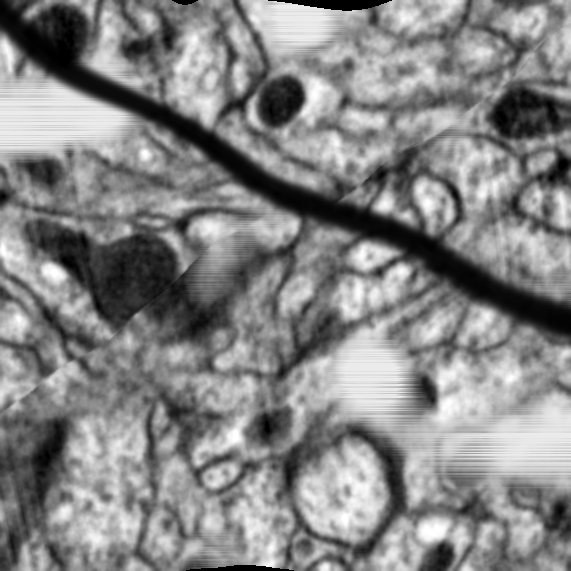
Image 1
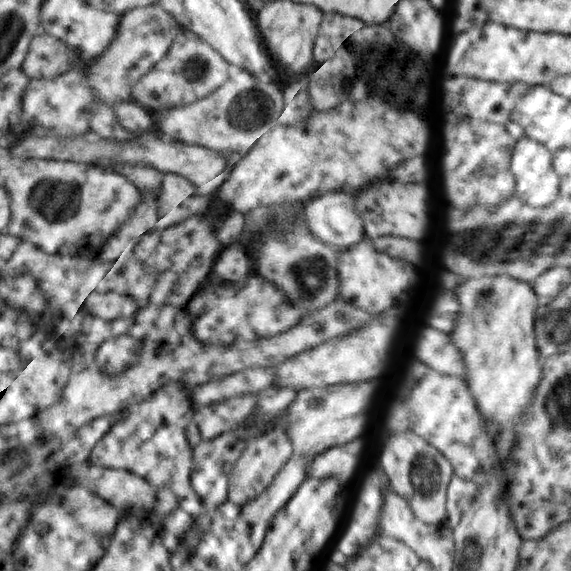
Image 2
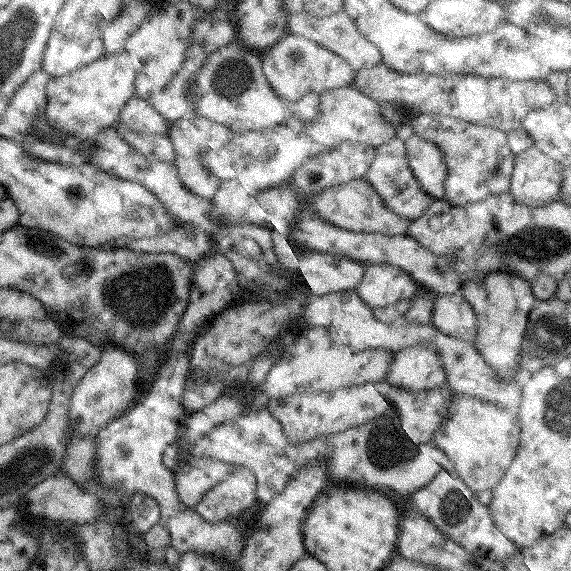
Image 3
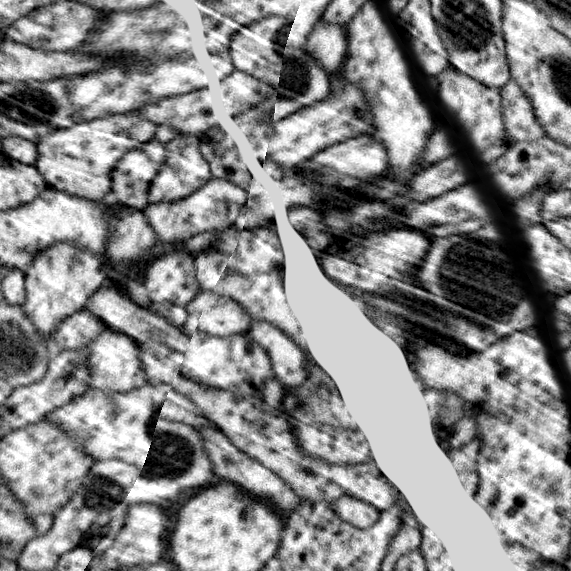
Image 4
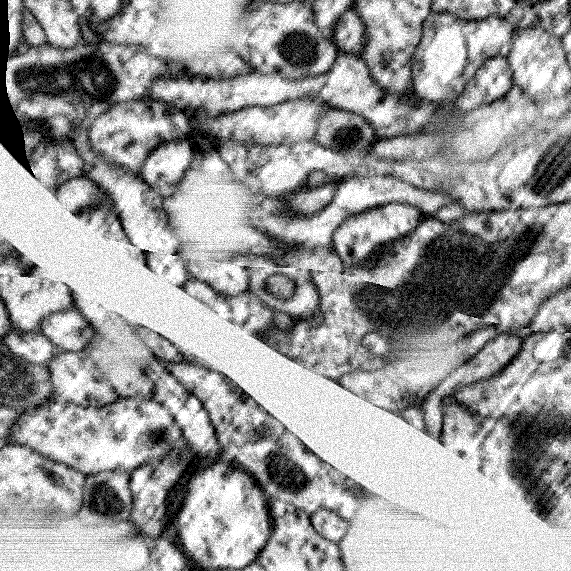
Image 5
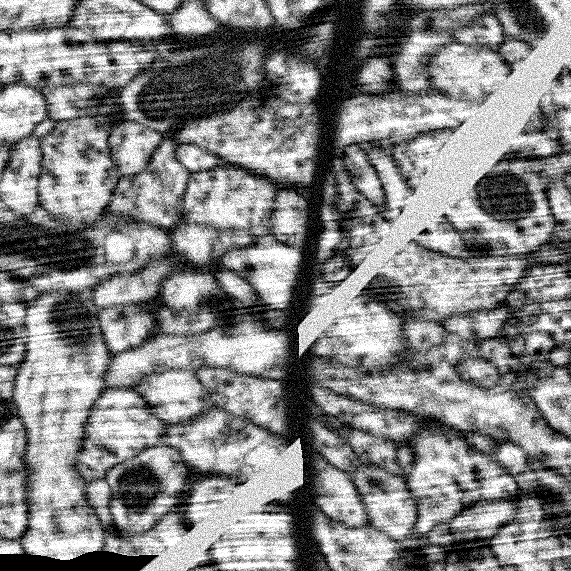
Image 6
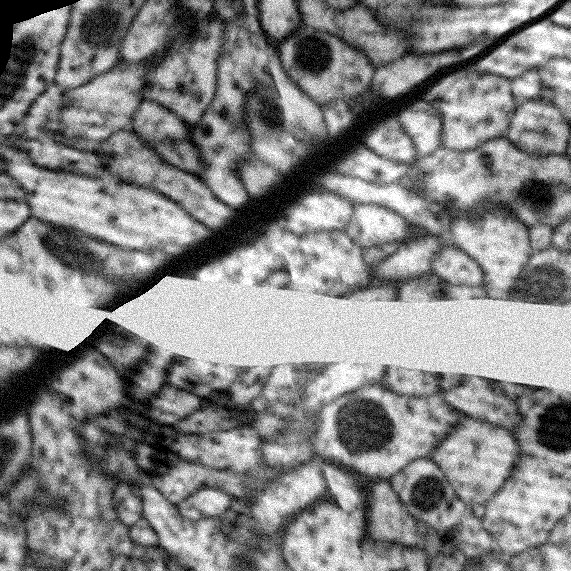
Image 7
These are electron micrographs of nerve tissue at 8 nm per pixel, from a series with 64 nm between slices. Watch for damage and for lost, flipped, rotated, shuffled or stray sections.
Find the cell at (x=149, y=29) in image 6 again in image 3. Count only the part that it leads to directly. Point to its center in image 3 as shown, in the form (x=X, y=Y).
(x=459, y=12)

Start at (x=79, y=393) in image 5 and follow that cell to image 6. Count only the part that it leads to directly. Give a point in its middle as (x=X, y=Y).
(x=175, y=398)

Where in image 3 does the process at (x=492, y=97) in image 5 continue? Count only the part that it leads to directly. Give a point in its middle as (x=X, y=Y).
(x=138, y=115)

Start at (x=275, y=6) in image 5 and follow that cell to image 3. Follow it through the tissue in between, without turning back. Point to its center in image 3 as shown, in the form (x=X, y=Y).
(x=296, y=66)

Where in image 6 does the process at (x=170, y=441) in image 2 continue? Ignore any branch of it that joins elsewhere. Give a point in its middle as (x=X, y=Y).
(x=449, y=478)

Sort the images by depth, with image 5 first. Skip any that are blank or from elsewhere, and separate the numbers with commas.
5, 1, 4, 7, 3, 2, 6

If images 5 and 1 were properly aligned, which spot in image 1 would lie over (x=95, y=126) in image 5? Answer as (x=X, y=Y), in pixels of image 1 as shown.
(x=512, y=160)

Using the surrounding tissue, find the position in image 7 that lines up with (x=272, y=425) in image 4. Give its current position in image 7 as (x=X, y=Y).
(x=274, y=435)

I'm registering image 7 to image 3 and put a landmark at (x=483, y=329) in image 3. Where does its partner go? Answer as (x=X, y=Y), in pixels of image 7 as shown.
(x=481, y=276)

